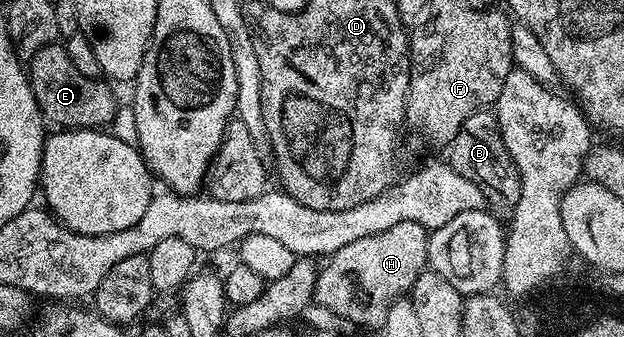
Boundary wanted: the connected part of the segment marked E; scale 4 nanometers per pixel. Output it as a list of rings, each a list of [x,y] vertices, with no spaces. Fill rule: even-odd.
[[[53,44],[38,48],[26,66],[28,83],[32,86],[34,96],[40,105],[45,123],[56,128],[73,130],[90,130],[107,127],[116,119],[118,101],[113,87],[99,86],[99,81],[82,76],[74,64],[70,64],[70,56],[66,56],[63,45]]]

